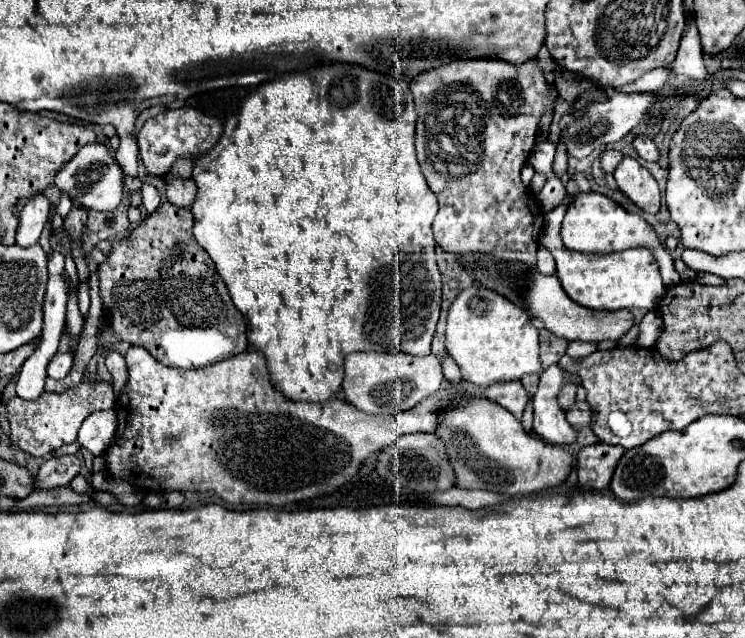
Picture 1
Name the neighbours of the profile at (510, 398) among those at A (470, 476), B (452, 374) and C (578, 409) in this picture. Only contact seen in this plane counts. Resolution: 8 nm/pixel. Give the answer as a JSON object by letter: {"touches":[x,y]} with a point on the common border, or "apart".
{"A":{"touches":[500,405]},"B":"apart","C":"apart"}

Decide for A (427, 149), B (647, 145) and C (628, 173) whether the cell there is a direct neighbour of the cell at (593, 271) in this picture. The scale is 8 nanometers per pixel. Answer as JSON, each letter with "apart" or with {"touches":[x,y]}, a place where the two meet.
{"A":{"touches":[542,230]},"B":"apart","C":"apart"}

